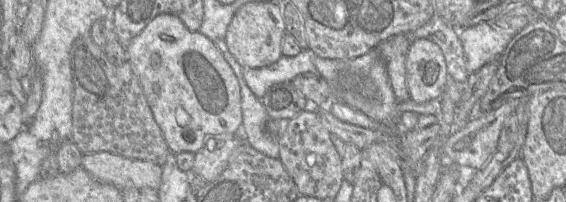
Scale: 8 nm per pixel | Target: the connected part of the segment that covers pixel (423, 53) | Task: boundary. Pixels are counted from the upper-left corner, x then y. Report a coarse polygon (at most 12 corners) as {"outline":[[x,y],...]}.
{"outline":[[411,39],[405,69],[410,99],[440,98],[449,75],[443,53]]}

